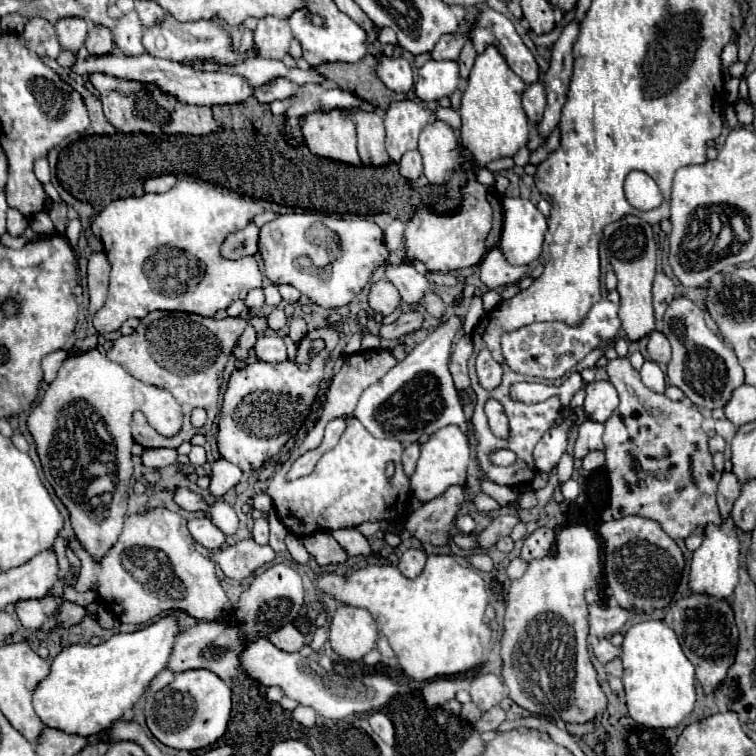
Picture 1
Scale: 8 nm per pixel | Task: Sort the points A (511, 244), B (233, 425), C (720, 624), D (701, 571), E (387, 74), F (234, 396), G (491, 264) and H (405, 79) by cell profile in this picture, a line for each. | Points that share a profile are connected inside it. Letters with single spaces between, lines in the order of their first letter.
A
B F
C
D
E H
G

